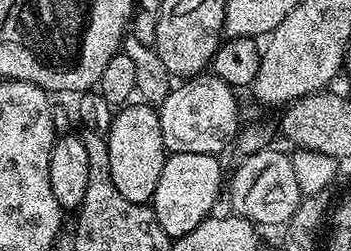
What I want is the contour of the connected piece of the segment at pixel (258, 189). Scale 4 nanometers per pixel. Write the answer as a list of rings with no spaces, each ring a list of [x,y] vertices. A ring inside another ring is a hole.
[[[263,148],[245,155],[246,159],[228,178],[228,194],[230,190],[230,206],[235,215],[246,218],[259,228],[265,226],[285,227],[290,217],[296,212],[303,200],[299,184],[296,184],[295,173],[292,172],[290,154],[281,154],[278,150]]]

